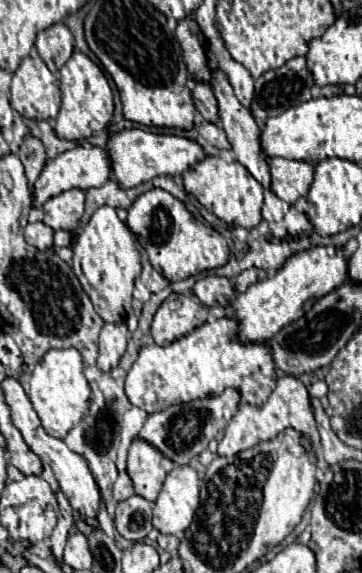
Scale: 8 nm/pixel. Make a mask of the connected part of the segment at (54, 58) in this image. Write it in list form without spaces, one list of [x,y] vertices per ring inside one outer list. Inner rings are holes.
[[[54,24],[38,34],[36,48],[46,66],[58,76],[58,70],[68,62],[74,52],[74,36],[64,24]]]

